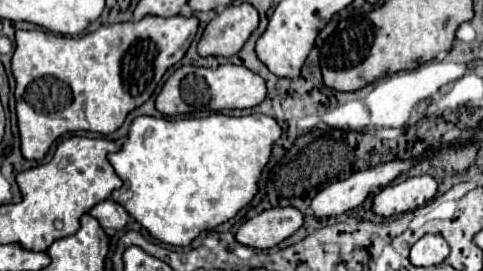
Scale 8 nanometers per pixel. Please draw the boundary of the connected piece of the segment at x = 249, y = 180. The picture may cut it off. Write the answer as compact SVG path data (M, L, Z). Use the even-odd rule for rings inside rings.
M212 112L204 117L137 117L131 123L127 143L119 153L111 153L109 161L115 173L121 177L123 187L111 195L113 201L123 205L131 217L135 217L155 239L185 247L199 237L201 231L209 231L229 219L233 219L245 205L253 201L259 191L259 179L265 165L271 159L273 145L281 139L279 123L269 115L252 113L245 117L227 117Z

